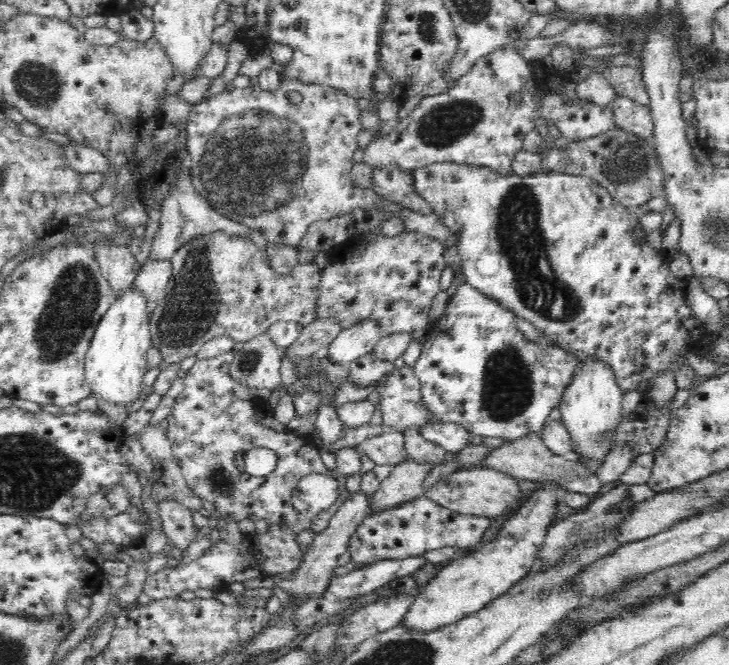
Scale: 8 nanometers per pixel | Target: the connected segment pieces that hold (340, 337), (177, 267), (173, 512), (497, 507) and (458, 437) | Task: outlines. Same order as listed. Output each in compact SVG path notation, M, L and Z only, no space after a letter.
M366 320L366 322L342 329L323 352L330 363L346 367L362 356L370 354L380 339L377 323Z
M217 230L193 236L176 249L170 261L171 277L163 304L149 315L152 344L160 349L163 360L169 365L194 356L204 343L218 336L229 336L235 343L246 342L267 334L274 323L284 321L306 326L315 318L321 270L314 260L296 264L288 274L278 274L270 266L268 254L260 250L250 237Z
M165 501L159 507L162 530L175 550L183 551L199 538L200 534L194 524L192 512L176 501Z
M482 467L474 470L457 470L450 474L448 478L444 478L442 482L438 482L436 486L432 486L422 496L434 500L437 504L443 505L444 508L464 515L496 518L496 516L504 514L508 508L518 506L528 495L522 492L518 479L508 473Z
M434 420L422 426L417 432L422 439L440 446L448 454L462 450L464 446L469 445L472 439L472 436L469 436L468 432L465 432L460 426Z

